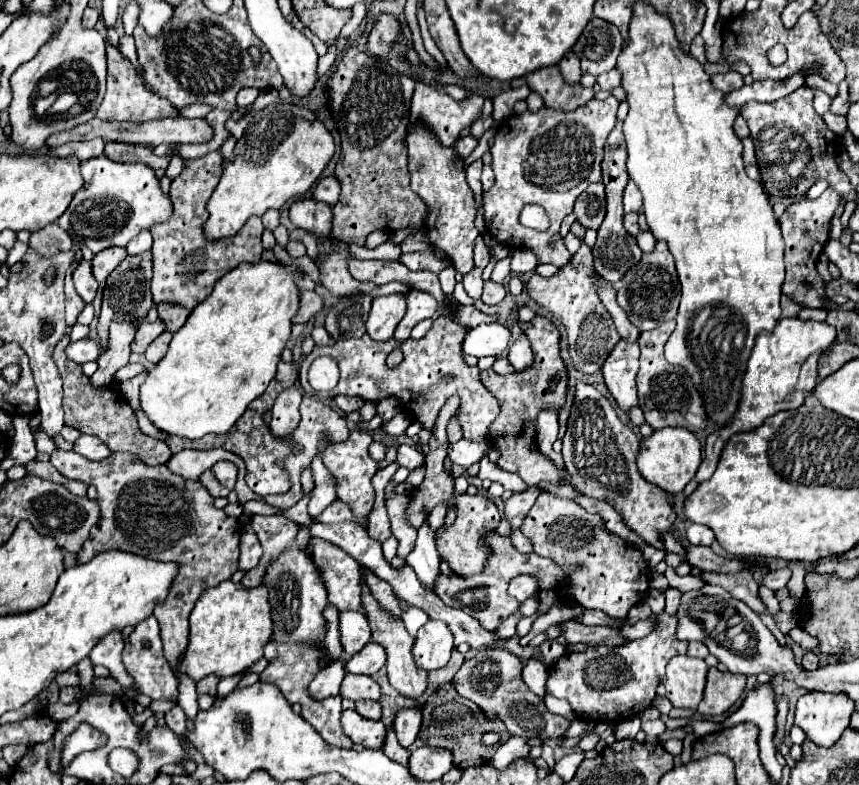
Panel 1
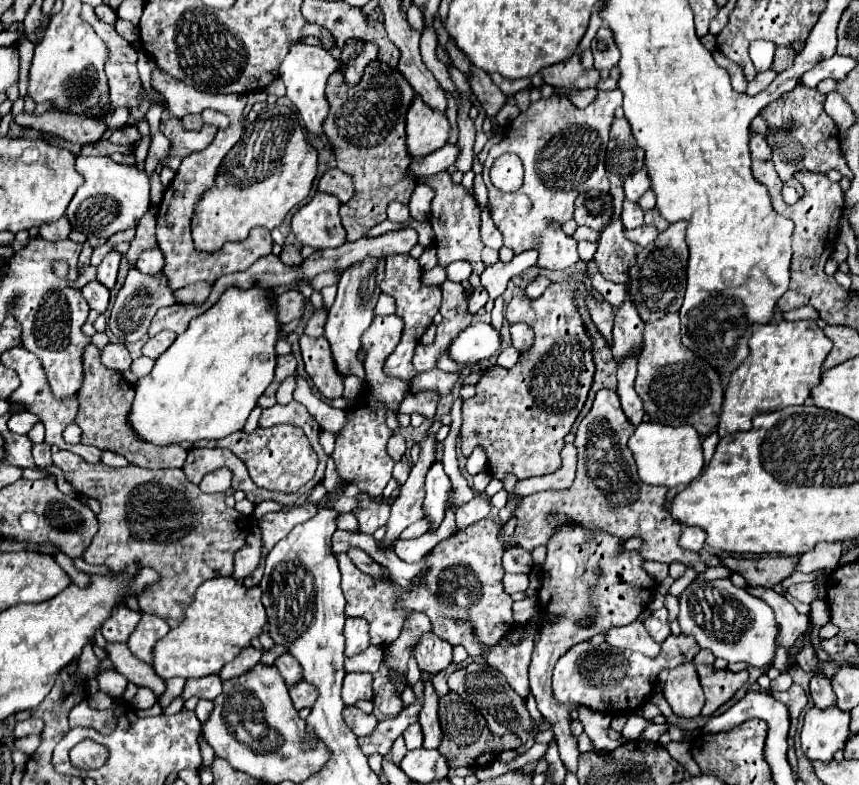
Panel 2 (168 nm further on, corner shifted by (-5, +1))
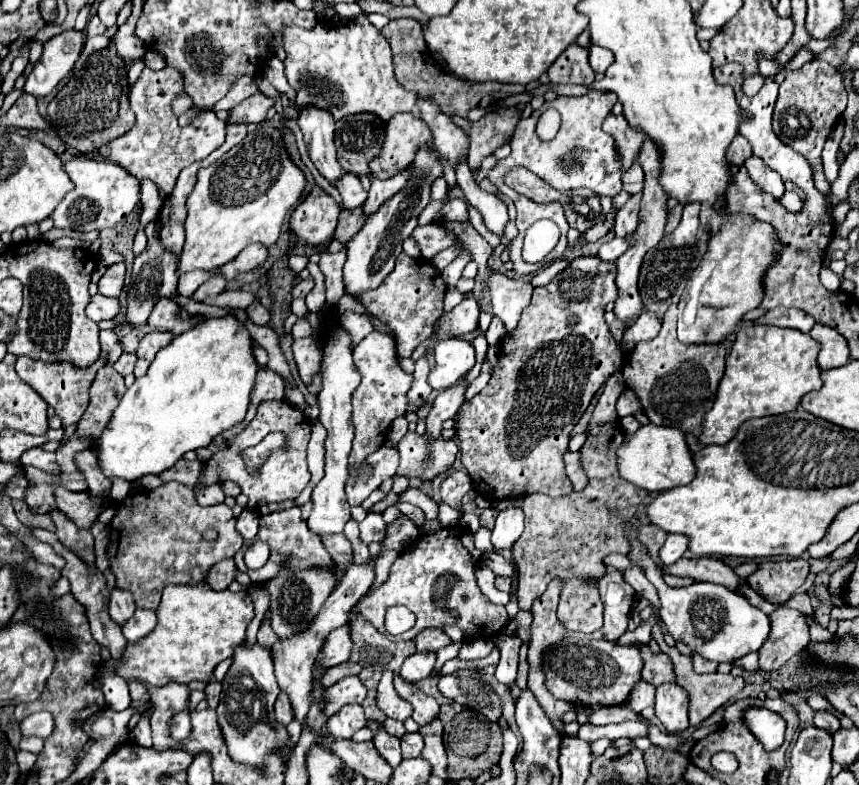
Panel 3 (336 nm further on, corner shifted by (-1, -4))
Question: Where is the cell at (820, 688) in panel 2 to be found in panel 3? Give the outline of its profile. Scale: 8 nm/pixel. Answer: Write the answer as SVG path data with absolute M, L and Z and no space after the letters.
M816 712L816 716L814 716L814 726L826 730L828 734L834 734L834 732L838 732L838 728L840 728L840 720L834 718L834 716L828 714L828 712Z

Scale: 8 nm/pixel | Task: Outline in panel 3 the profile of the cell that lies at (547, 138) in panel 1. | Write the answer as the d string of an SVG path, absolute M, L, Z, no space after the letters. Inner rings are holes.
M588 92L584 96L558 96L554 102L546 102L540 110L534 110L530 118L526 120L520 120L518 124L518 130L514 132L514 138L512 138L512 154L506 158L506 160L500 160L498 166L488 174L488 178L500 188L500 192L504 196L508 196L516 210L518 210L518 216L516 216L516 226L520 230L520 234L516 236L516 240L510 242L510 256L512 256L512 262L514 262L514 272L518 276L526 276L526 274L532 274L532 272L538 272L542 268L546 268L548 264L552 264L554 260L562 258L568 250L568 242L566 242L566 232L568 232L568 222L564 218L564 210L560 206L560 202L550 202L550 204L536 204L532 200L528 200L526 196L514 192L506 182L504 182L504 176L516 168L516 166L522 166L530 172L534 172L536 176L540 176L542 180L546 180L552 188L556 190L574 190L574 188L590 188L594 190L596 194L606 194L606 196L616 196L620 190L622 190L622 166L618 162L618 150L616 150L616 142L610 134L604 134L602 132L602 118L606 118L606 114L610 114L612 106L616 104L616 94L614 92ZM546 108L556 108L562 116L562 126L556 134L554 140L550 142L544 142L536 136L536 122L540 118L540 114L546 110ZM540 218L550 218L558 224L560 228L560 240L556 244L556 248L544 258L544 262L538 262L538 264L528 264L522 260L522 240L524 240L524 234L526 230Z

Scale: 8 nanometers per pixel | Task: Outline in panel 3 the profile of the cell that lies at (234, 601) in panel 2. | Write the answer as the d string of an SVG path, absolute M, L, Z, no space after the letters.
M204 582L194 586L178 584L178 586L166 586L156 616L158 616L158 624L148 636L144 636L138 642L128 642L120 658L106 660L106 666L114 668L114 672L124 680L138 680L148 686L166 686L170 682L190 684L192 680L204 680L204 682L212 680L212 672L216 664L230 658L232 648L244 640L246 626L254 618L254 606L246 592L230 592L230 590L214 592Z

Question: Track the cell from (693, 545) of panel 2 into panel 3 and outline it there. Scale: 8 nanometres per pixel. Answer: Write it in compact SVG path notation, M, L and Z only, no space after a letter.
M670 534L662 544L658 558L662 564L674 564L684 554L688 554L688 538L682 538L682 534Z

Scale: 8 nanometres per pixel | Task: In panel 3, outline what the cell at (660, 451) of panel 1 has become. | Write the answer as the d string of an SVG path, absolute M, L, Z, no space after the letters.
M656 424L640 426L638 432L634 432L630 438L622 442L622 446L616 450L616 456L620 476L648 492L666 492L670 488L690 484L696 474L696 466L686 446L684 432L672 426L656 426Z

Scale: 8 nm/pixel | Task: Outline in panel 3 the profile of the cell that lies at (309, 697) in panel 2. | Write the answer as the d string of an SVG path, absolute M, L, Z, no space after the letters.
M280 692L278 700L276 700L276 704L274 704L274 716L276 716L276 720L278 720L280 724L284 724L284 726L292 722L294 714L292 714L290 698L288 698L288 694L286 694L286 692Z

